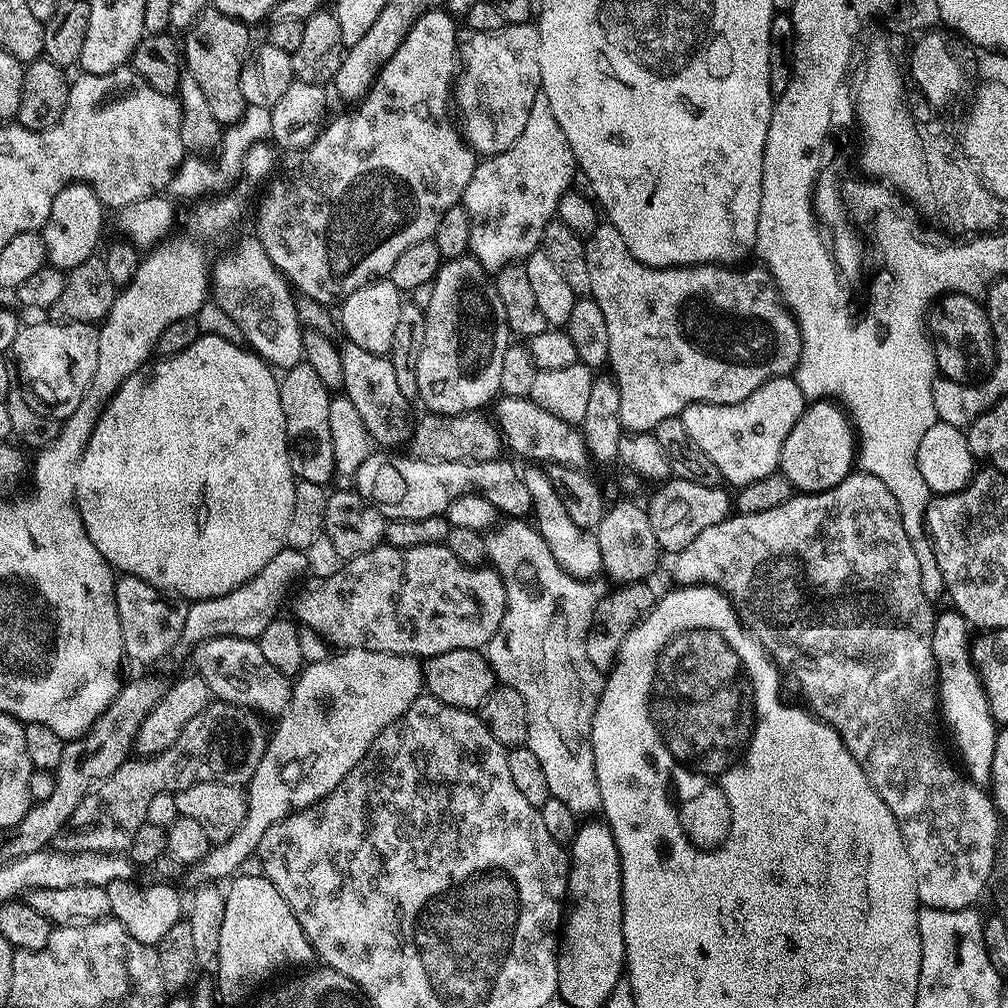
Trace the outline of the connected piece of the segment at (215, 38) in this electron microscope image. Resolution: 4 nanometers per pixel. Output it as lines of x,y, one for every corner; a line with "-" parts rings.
209,10
203,12
187,29
185,40
182,40
182,60
186,72
192,75
198,91
204,95
203,107
215,113
218,122
223,126
236,126
244,117
246,105
242,96
242,66
250,55
248,48
249,25
230,18
226,14

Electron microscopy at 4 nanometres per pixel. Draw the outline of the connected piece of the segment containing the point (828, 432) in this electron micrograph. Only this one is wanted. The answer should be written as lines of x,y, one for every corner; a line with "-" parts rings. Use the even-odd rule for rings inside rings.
831,399
818,400
805,407
802,418
782,442
779,472
797,493
825,492
845,480
854,468
854,429
843,409

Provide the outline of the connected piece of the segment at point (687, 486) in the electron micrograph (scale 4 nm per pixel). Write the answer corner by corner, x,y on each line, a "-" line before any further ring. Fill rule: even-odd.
669,478
657,488
660,489
653,494
652,501
647,501
646,507
654,538
658,538
658,546
668,554
686,550
686,546
706,530
706,526
718,526
718,522
728,519
734,508
723,487
698,486
698,482

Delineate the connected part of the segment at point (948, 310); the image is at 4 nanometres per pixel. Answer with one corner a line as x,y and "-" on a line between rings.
958,291
941,296
938,307
930,316
930,339
941,377
979,382
994,370
996,335
992,333
992,323
988,321
987,307
977,297
965,296

